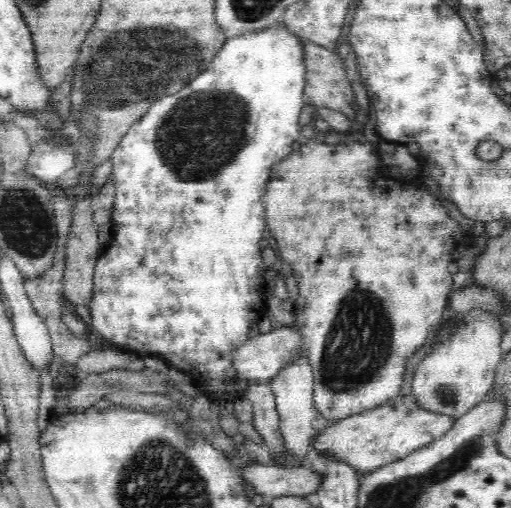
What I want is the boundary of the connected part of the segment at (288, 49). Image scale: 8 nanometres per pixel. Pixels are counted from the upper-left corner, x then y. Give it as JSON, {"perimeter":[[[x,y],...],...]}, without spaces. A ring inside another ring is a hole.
{"perimeter":[[[279,22],[279,28],[272,31],[271,28],[266,28],[265,30],[259,32],[252,32],[251,34],[243,34],[236,35],[232,39],[226,39],[222,49],[219,51],[218,55],[211,60],[211,67],[207,68],[207,71],[203,71],[200,75],[197,75],[195,79],[187,85],[187,87],[183,87],[179,93],[175,93],[175,95],[169,95],[169,97],[163,97],[163,99],[159,99],[159,101],[155,101],[151,107],[149,107],[149,111],[147,111],[147,115],[139,119],[138,122],[133,123],[131,125],[129,131],[123,136],[121,139],[119,146],[115,149],[115,152],[112,154],[111,163],[112,163],[112,173],[113,173],[113,181],[115,186],[115,199],[111,210],[111,219],[110,223],[112,224],[112,240],[110,244],[105,248],[105,250],[98,257],[96,266],[94,267],[94,293],[91,299],[91,303],[89,303],[90,315],[92,317],[92,332],[95,336],[100,336],[106,339],[106,341],[110,341],[110,343],[114,344],[112,349],[117,349],[117,351],[121,351],[126,354],[131,354],[132,356],[138,358],[145,358],[151,356],[157,356],[161,358],[169,368],[175,368],[184,371],[191,371],[191,373],[201,373],[203,375],[203,379],[207,381],[207,383],[203,383],[203,385],[199,385],[205,393],[209,393],[211,397],[217,397],[217,401],[221,400],[222,402],[229,402],[233,404],[236,399],[239,399],[242,396],[242,393],[238,392],[228,392],[225,388],[225,377],[235,377],[235,379],[239,382],[240,385],[245,389],[249,382],[237,378],[236,369],[232,366],[232,351],[239,347],[242,343],[245,343],[249,339],[249,329],[251,329],[252,321],[261,321],[261,317],[267,315],[267,304],[266,302],[266,292],[265,285],[261,284],[261,250],[259,249],[259,241],[261,238],[266,236],[266,215],[263,211],[263,203],[261,203],[261,197],[263,197],[263,193],[265,193],[265,187],[267,187],[267,183],[269,183],[269,167],[271,165],[275,165],[278,161],[287,158],[287,155],[293,153],[292,145],[295,140],[299,137],[299,130],[301,129],[301,125],[299,125],[299,117],[301,117],[301,109],[303,109],[303,105],[305,103],[305,97],[303,93],[304,86],[306,85],[306,75],[305,66],[304,66],[304,56],[303,56],[303,42],[299,35],[291,34],[283,23]]]}

